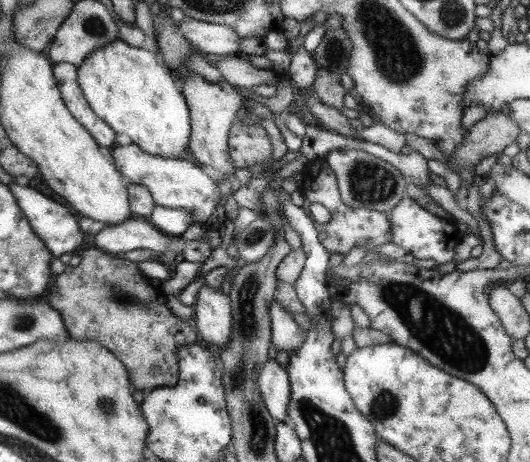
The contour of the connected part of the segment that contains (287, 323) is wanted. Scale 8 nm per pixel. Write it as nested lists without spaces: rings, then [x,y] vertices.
[[[274,299],[269,303],[269,318],[271,319],[271,344],[276,351],[284,351],[289,355],[302,346],[305,331],[294,322],[292,314],[281,308]]]

